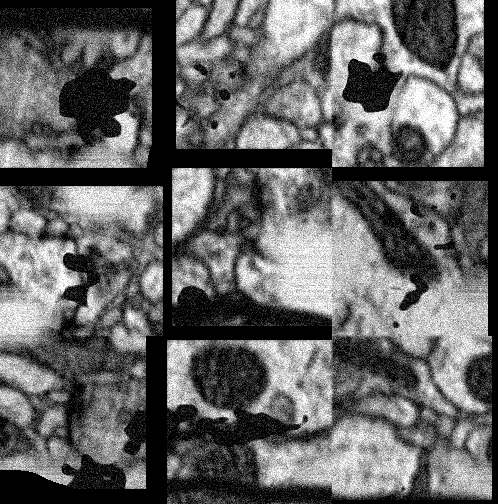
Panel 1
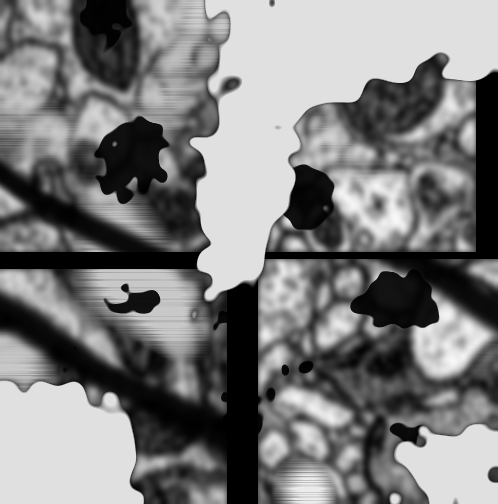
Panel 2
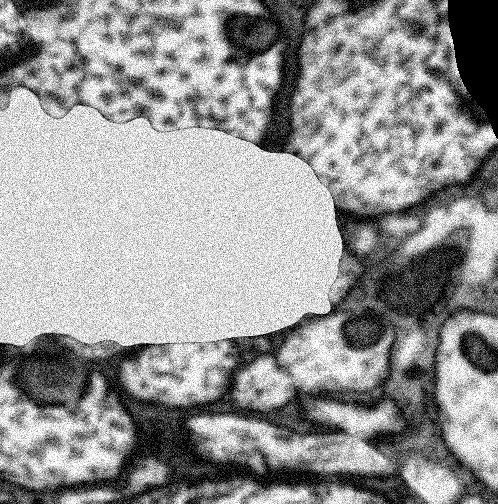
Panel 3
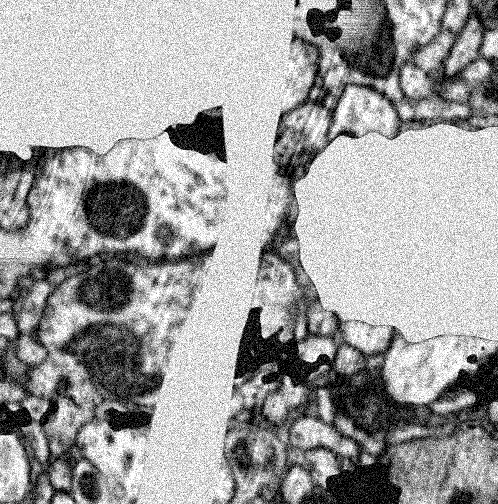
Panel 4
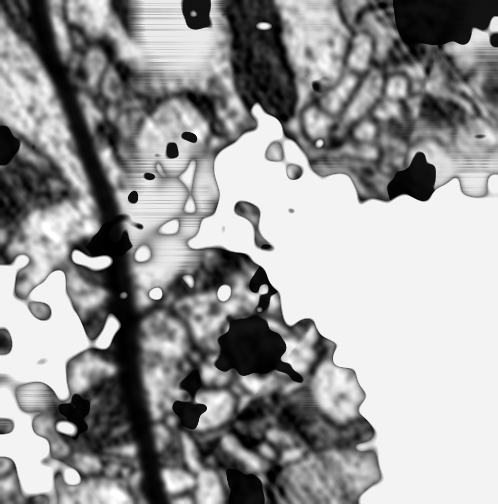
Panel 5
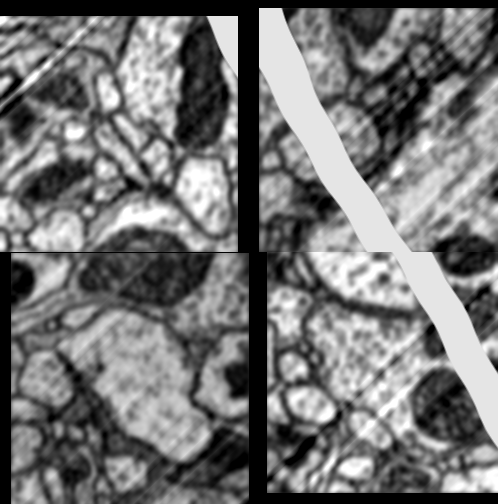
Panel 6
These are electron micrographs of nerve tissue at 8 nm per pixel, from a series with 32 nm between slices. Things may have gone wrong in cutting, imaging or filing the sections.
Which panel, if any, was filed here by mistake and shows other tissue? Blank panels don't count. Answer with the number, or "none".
3

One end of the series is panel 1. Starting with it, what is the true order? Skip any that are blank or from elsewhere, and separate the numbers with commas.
1, 2, 4, 5, 6

